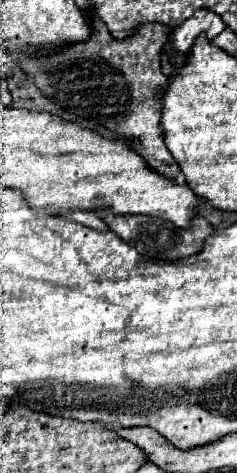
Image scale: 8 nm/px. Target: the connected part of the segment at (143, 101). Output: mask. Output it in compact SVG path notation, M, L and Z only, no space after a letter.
M95 18L89 42L61 48L47 58L21 58L19 66L63 110L129 138L131 148L157 174L175 180L179 164L163 144L161 128L161 92L167 86L167 76L161 72L159 54L169 32L171 28L163 24L145 24L133 36L117 42L107 26Z

